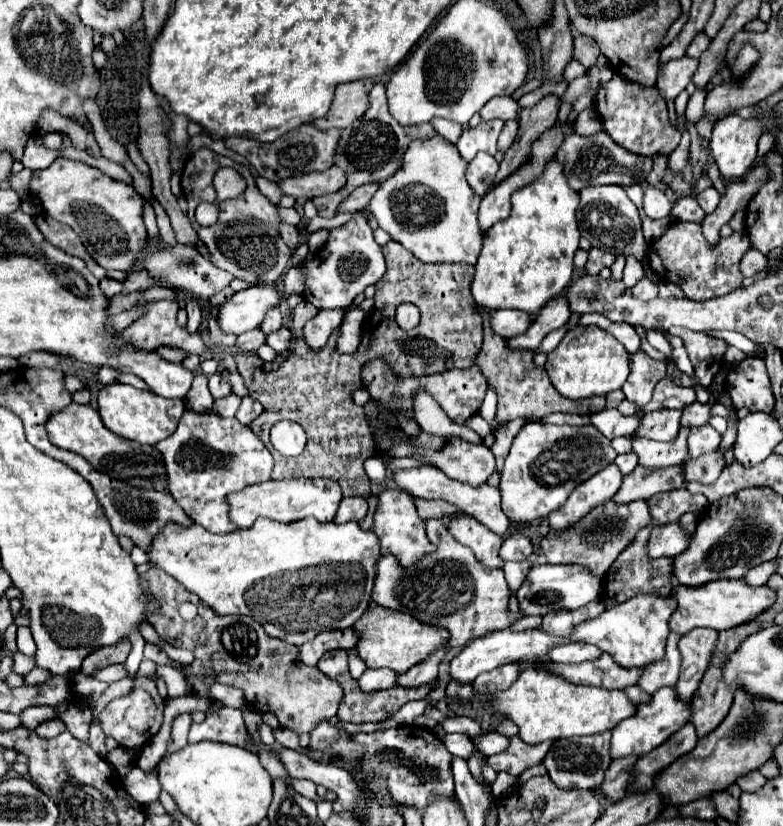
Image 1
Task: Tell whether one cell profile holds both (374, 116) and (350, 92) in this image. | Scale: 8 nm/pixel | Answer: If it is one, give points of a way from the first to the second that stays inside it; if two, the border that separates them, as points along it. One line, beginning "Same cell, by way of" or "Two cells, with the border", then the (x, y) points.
Two cells, with the border (341, 130), (351, 125), (359, 117), (362, 117), (363, 113), (369, 108), (369, 87)

